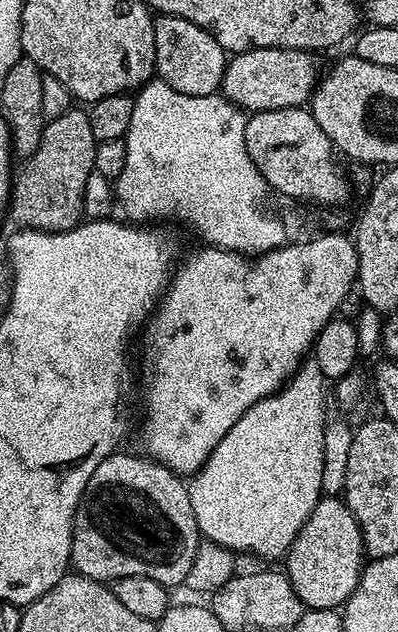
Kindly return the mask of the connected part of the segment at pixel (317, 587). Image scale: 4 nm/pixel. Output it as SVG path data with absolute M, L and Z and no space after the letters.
M322 497L311 512L307 524L291 544L283 562L294 592L301 604L311 610L337 610L357 587L363 569L365 546L361 543L361 529L355 516L340 497Z

